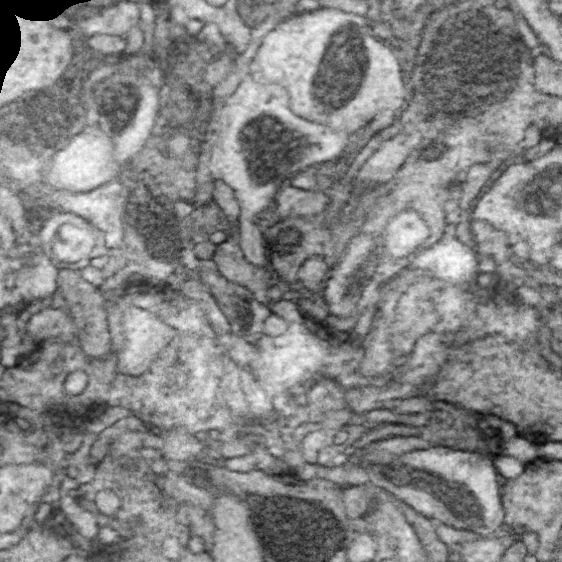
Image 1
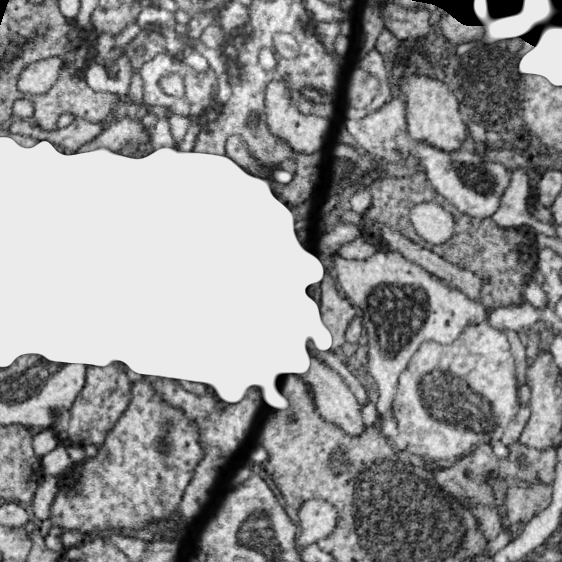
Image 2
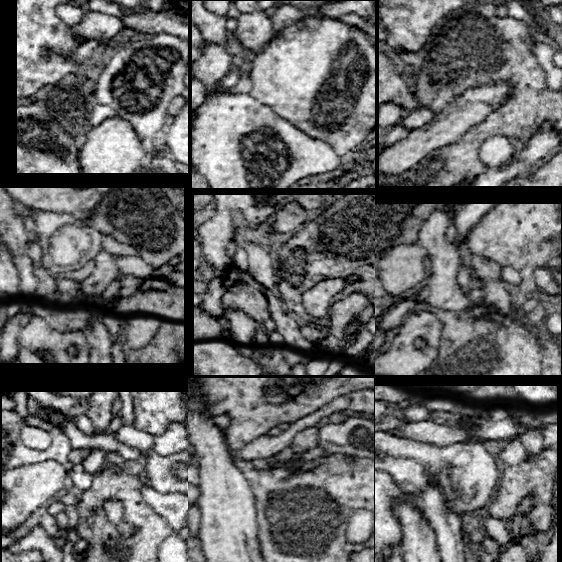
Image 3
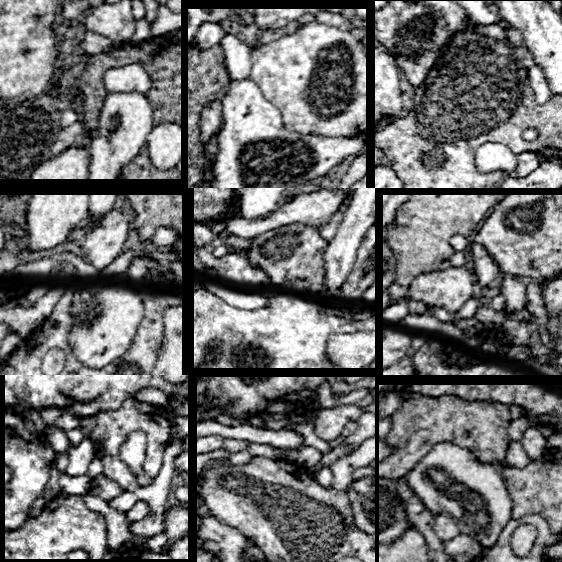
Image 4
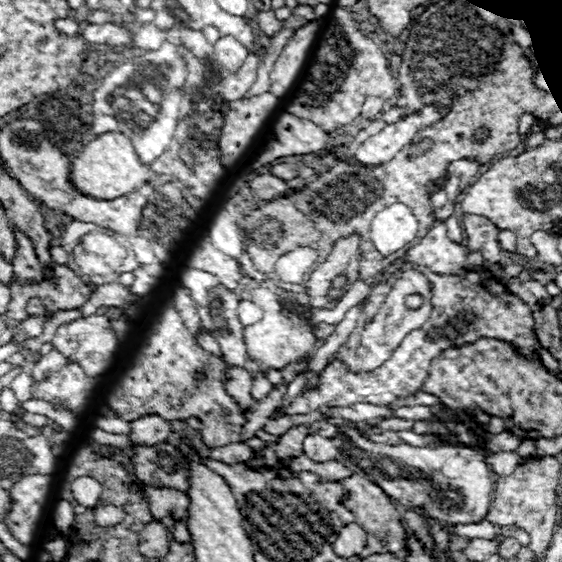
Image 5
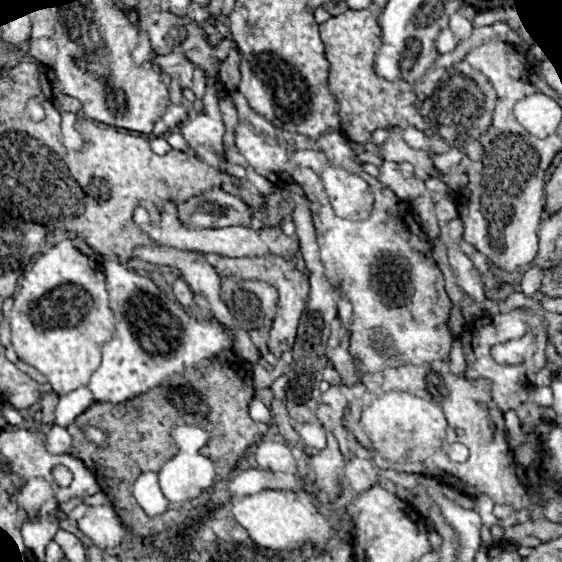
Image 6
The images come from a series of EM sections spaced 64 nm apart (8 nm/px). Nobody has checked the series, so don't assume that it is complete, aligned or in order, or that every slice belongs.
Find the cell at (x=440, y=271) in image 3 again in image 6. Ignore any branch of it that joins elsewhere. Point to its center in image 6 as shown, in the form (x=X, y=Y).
(x=204, y=132)

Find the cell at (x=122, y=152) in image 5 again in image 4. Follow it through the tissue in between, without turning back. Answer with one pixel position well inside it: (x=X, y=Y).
(x=59, y=204)

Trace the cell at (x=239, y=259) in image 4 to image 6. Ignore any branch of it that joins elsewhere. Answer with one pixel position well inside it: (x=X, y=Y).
(x=293, y=287)

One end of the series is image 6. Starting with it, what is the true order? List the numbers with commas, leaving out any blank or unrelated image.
6, 4, 2, 1, 5, 3

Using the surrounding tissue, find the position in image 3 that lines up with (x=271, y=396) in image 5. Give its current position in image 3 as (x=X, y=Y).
(x=290, y=392)

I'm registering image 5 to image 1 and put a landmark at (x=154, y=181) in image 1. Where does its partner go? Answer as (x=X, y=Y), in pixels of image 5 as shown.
(x=182, y=194)

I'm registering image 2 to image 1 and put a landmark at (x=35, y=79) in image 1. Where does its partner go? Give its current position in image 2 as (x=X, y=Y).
(x=536, y=106)

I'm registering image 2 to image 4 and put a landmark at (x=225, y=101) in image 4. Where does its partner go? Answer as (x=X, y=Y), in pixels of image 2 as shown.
(x=471, y=296)

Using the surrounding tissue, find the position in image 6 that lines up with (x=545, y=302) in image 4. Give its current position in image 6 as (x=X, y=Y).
(x=177, y=44)

